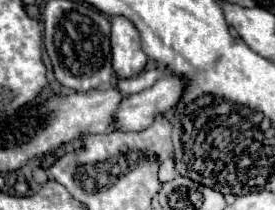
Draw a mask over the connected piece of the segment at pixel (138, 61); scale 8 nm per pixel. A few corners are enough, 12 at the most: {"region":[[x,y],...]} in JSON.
{"region":[[111,17],[111,53],[119,77],[145,69],[139,31]]}

